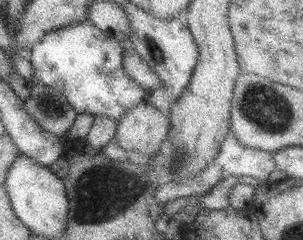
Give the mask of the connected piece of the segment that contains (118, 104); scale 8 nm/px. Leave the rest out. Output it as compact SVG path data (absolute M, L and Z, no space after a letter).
M88 21L52 29L27 52L26 58L33 70L30 81L62 92L77 114L88 113L94 117L104 115L118 121L126 110L143 100L144 95L144 88L122 69L122 51L118 40Z

